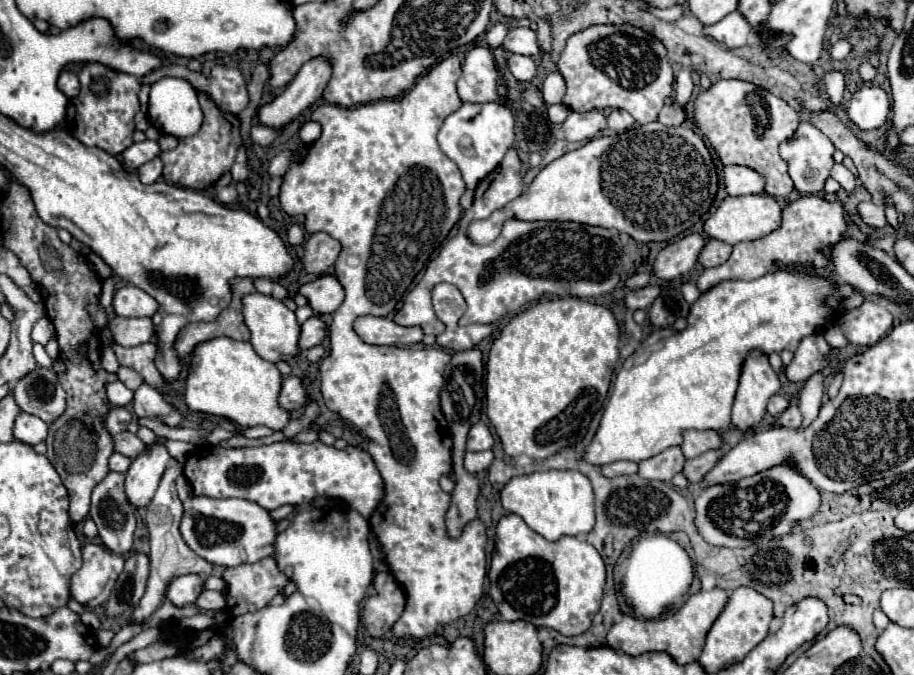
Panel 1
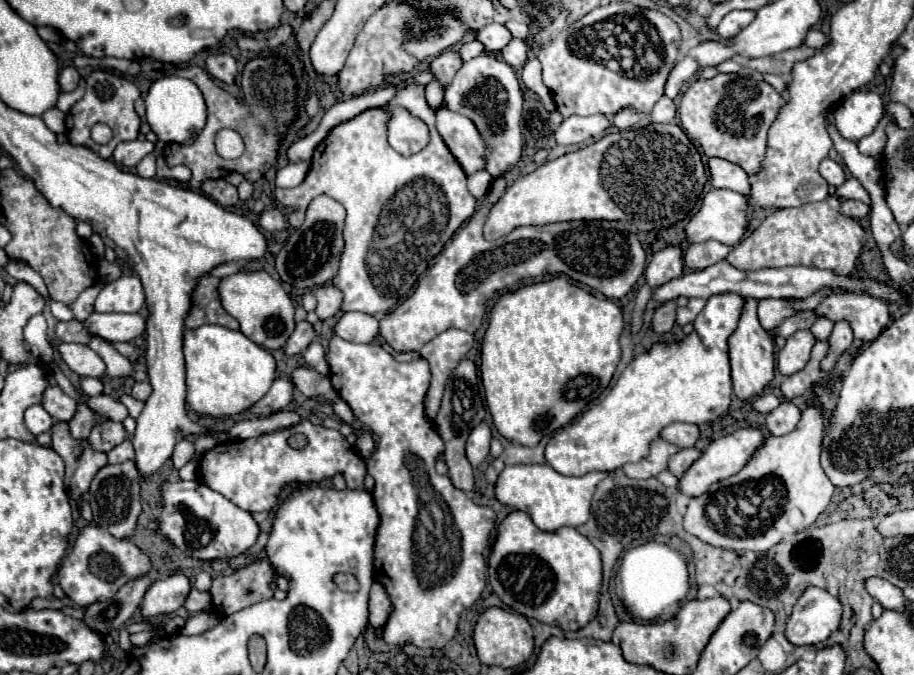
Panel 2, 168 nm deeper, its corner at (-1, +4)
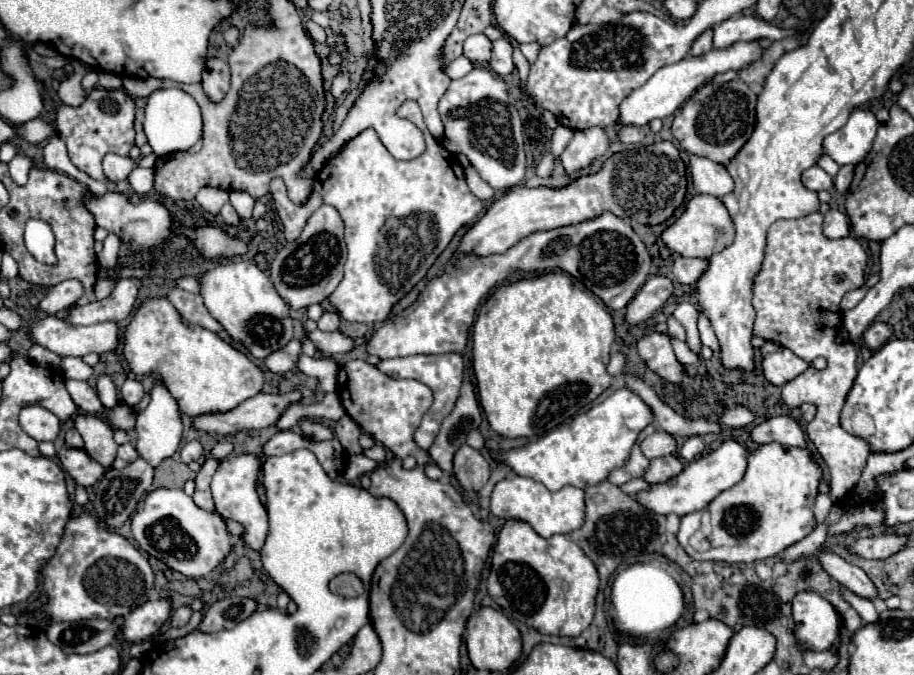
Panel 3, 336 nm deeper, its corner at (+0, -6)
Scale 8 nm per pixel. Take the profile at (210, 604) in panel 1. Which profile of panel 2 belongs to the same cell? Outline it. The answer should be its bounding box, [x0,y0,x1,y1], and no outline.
[183,588,211,614]

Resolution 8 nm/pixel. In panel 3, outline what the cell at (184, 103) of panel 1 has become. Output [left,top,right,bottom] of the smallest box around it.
[144,88,202,156]

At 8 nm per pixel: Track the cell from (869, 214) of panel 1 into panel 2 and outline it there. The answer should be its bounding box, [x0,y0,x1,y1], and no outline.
[839,200,869,218]

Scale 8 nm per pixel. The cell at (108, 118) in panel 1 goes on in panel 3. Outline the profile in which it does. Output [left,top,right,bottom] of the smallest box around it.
[56,88,134,180]

